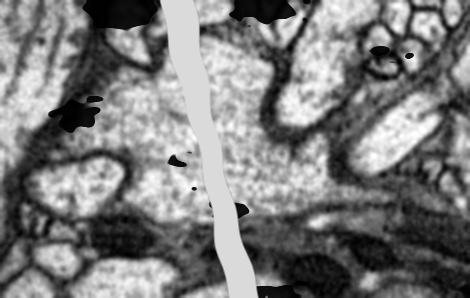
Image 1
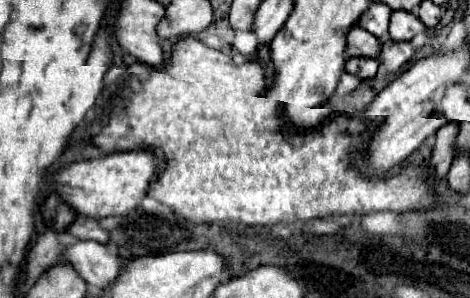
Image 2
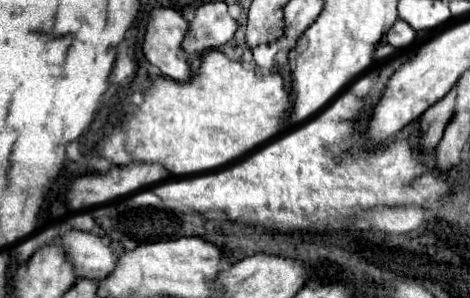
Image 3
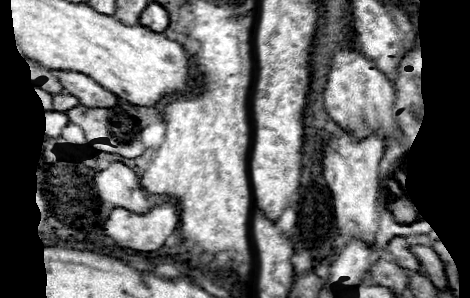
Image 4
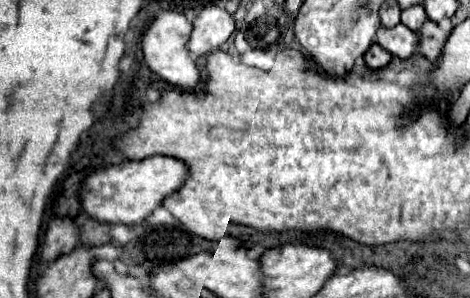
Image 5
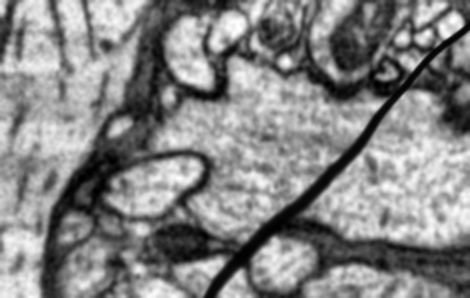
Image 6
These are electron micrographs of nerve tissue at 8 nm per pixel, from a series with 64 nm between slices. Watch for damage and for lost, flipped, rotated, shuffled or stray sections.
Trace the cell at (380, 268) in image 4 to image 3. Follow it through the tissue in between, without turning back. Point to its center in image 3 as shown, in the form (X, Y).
(86, 290)

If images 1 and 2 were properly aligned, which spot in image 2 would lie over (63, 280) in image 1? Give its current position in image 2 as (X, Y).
(83, 282)

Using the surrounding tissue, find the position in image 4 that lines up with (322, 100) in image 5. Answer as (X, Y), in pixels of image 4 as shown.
(211, 70)

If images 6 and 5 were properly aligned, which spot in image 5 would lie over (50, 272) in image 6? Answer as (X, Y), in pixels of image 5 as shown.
(43, 277)

